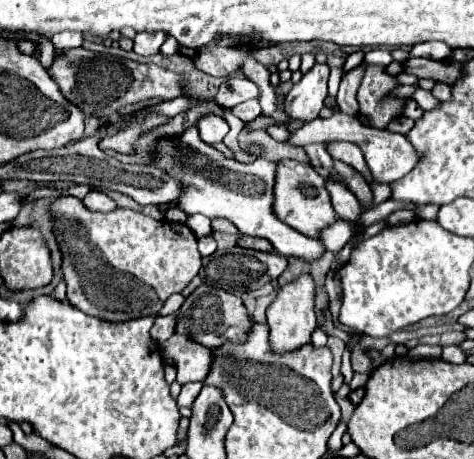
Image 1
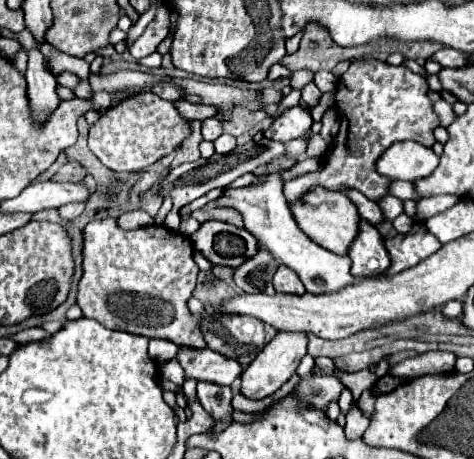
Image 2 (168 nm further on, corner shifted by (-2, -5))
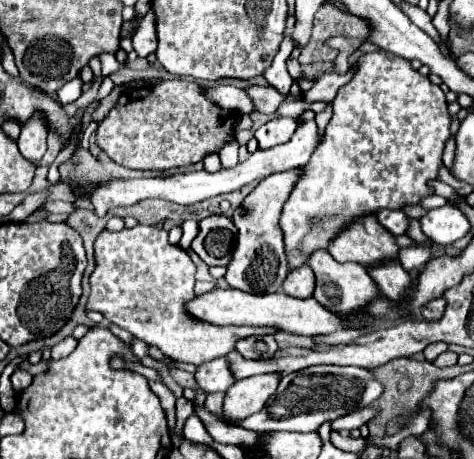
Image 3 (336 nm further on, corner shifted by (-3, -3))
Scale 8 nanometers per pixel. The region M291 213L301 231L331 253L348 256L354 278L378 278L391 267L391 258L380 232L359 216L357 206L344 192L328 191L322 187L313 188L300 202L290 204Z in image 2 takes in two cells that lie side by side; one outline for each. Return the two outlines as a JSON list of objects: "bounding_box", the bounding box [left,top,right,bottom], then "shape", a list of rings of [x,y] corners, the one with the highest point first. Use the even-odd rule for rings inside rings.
[{"bounding_box":[290,187,362,256],"shape":[[[322,187],[313,188],[310,193],[303,196],[303,200],[290,204],[290,209],[295,222],[309,239],[331,253],[348,256],[352,241],[359,235],[362,218],[359,216],[357,206],[344,192],[328,191]]]},{"bounding_box":[348,220,391,278],"shape":[[[361,220],[359,235],[352,241],[348,257],[354,278],[378,278],[391,267],[391,258],[380,232],[368,221]]]}]

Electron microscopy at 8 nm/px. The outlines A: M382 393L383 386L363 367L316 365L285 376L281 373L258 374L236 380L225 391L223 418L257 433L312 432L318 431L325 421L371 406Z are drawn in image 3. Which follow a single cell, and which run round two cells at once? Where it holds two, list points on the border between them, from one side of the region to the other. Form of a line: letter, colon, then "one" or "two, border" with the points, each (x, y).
A: two, border (282, 375), (275, 392), (263, 404), (262, 408), (245, 416), (237, 424)

